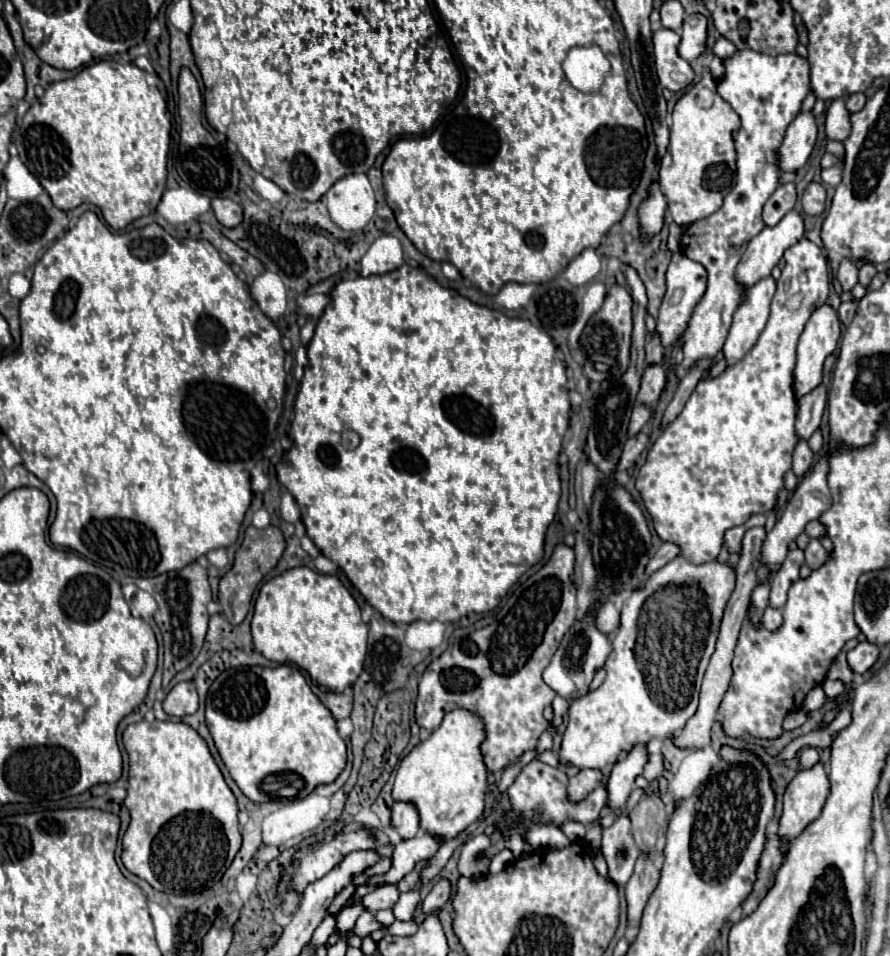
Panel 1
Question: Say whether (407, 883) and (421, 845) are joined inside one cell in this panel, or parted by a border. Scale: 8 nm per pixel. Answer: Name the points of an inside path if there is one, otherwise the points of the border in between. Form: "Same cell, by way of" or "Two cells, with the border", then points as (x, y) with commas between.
Two cells, with the border (396, 885), (404, 876), (406, 876), (406, 874), (412, 872), (414, 866), (420, 860), (428, 859)

